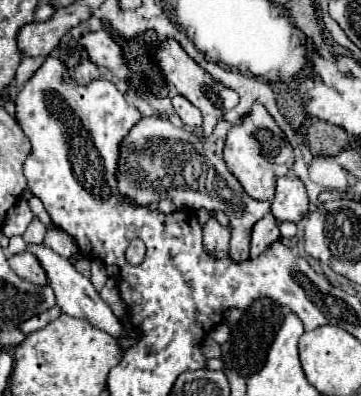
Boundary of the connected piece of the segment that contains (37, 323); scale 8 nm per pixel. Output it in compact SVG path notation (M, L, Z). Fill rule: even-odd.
M53 306L51 310L43 312L43 314L37 314L37 316L29 318L27 322L23 322L23 324L19 326L19 330L23 330L25 334L29 334L29 332L37 332L37 330L45 328L49 322L53 322L53 320L55 320L59 314L61 314L61 310L59 310L57 306Z

